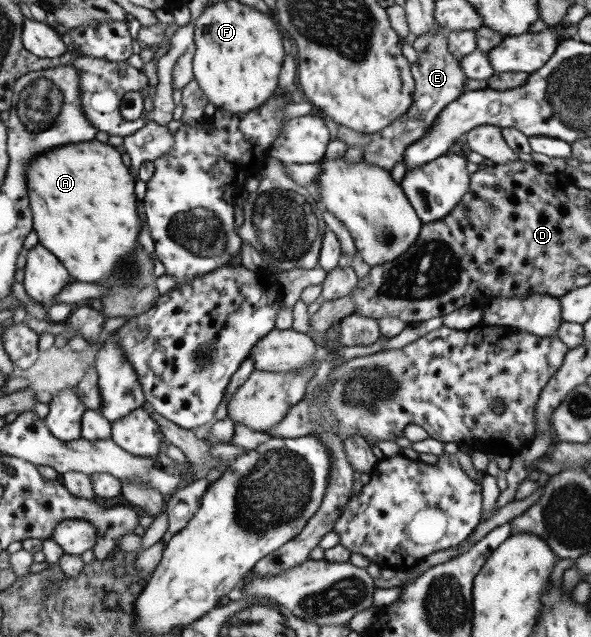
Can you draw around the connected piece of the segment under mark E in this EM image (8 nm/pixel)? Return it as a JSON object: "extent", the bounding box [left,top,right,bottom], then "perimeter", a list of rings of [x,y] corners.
{"extent":[337,24,466,171],"perimeter":[[[439,24],[435,26],[435,34],[429,37],[426,48],[418,52],[417,63],[410,65],[410,74],[414,81],[412,103],[403,115],[386,125],[381,131],[369,135],[362,134],[351,128],[340,125],[337,128],[337,140],[343,141],[349,146],[359,146],[363,162],[373,164],[389,171],[397,161],[402,161],[405,147],[409,147],[413,141],[421,139],[429,127],[433,125],[437,113],[442,107],[455,101],[466,91],[463,81],[466,77],[459,66],[460,59],[450,55],[447,47],[446,34],[443,34]]]}

